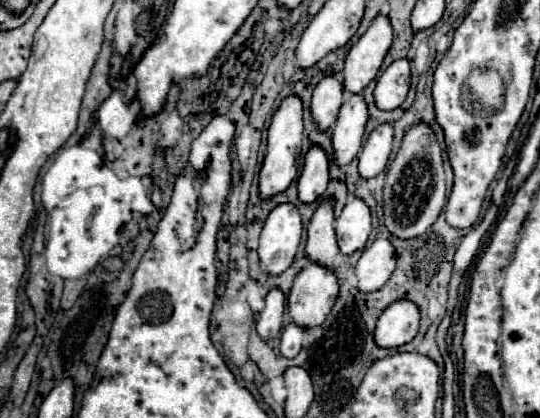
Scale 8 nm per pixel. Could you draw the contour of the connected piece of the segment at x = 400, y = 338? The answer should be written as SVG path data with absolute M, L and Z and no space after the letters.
M393 301L379 317L375 343L381 347L401 347L419 331L419 307L413 301Z

